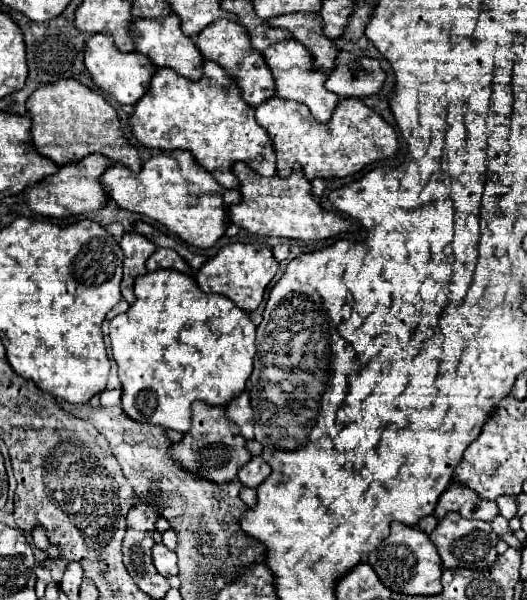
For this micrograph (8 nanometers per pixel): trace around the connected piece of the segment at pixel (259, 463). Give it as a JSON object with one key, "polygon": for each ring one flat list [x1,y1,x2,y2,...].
{"polygon":[[253,456,247,464,241,466,241,470,237,472,237,476,239,476,239,480,241,480,243,486,257,488,267,478,269,472,271,472,269,464,261,456]]}

